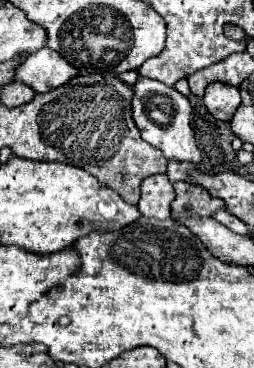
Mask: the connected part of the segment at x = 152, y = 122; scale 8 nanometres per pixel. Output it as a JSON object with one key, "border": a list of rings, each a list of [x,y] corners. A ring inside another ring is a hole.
{"border":[[[140,76],[138,82],[132,86],[134,98],[132,98],[132,118],[134,124],[138,126],[142,140],[148,144],[156,146],[162,150],[162,154],[168,160],[188,160],[192,164],[200,162],[200,150],[196,146],[196,138],[190,126],[190,114],[192,106],[186,96],[182,96],[178,90],[168,88],[156,80]]]}

